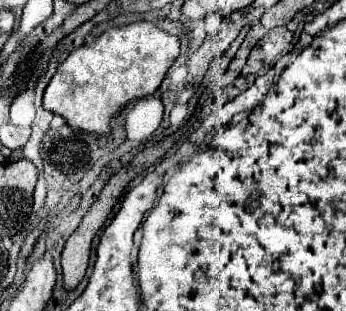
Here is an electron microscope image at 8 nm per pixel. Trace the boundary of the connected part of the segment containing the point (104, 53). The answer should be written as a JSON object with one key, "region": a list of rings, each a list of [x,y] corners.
{"region":[[[142,20],[108,28],[92,44],[74,48],[68,58],[58,64],[44,92],[44,108],[60,114],[72,130],[106,136],[110,134],[110,120],[120,108],[158,90],[178,52],[178,38],[156,28],[152,22]]]}

